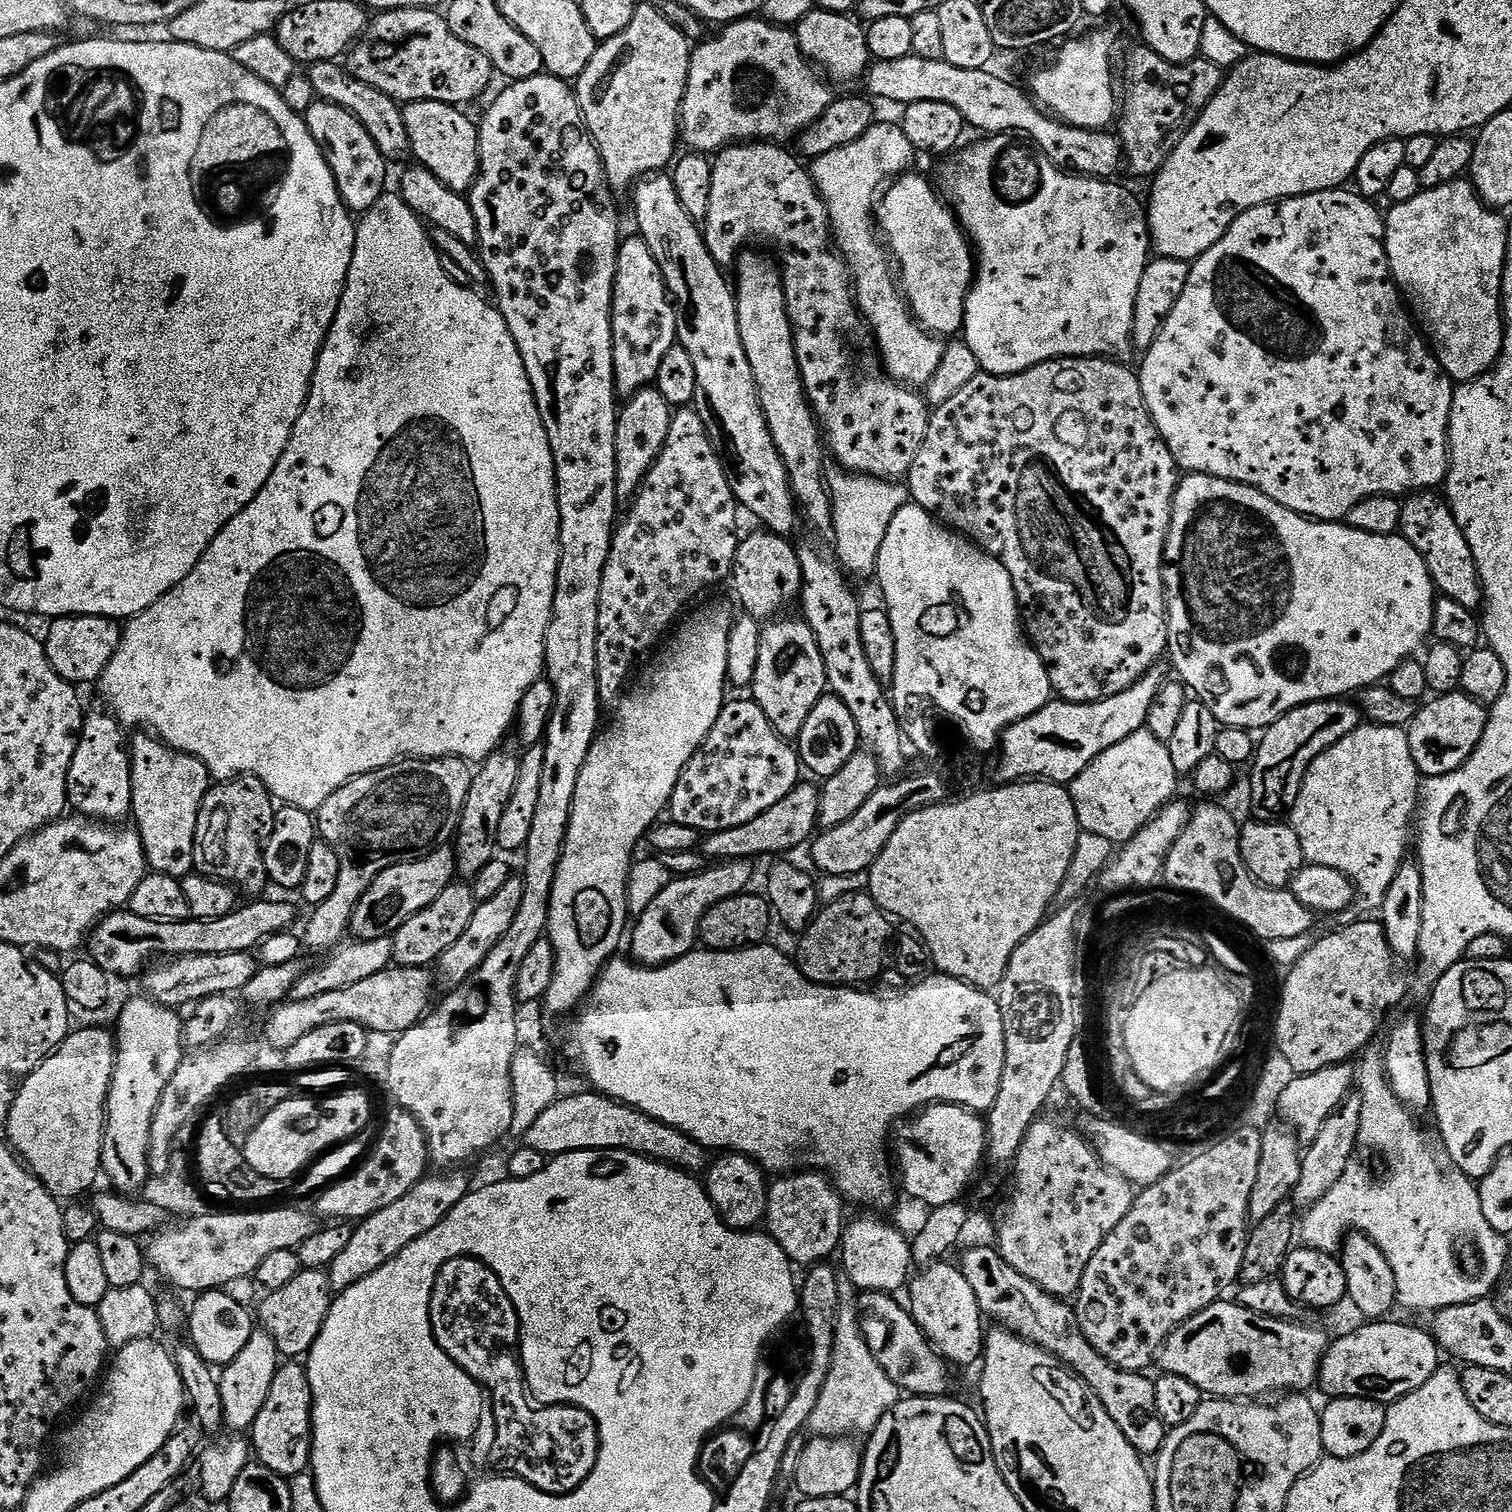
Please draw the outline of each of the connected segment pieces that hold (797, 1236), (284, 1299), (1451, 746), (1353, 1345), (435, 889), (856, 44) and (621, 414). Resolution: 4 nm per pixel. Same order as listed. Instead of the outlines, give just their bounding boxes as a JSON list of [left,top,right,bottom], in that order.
[[766,1170,846,1266],[259,1269,334,1357],[1406,690,1489,777],[1318,1322,1442,1405],[350,846,456,941],[794,8,870,85],[614,386,673,505]]

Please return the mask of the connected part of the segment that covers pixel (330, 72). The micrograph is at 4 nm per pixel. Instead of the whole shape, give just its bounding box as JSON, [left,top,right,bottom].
[306,62,412,162]

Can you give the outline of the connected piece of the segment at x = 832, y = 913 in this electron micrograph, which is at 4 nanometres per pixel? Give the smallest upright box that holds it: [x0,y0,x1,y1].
[794,891,892,986]

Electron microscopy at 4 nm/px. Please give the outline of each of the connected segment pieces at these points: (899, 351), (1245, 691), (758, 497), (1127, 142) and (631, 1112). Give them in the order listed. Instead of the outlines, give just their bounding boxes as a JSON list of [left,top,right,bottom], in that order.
[[810,122,981,409],[1164,474,1438,730],[632,175,798,537],[1118,46,1225,178],[522,1090,709,1174]]

